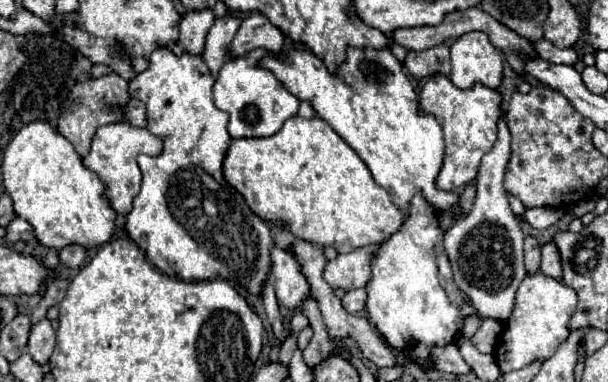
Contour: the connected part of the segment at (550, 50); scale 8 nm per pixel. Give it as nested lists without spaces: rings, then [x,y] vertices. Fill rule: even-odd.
[[[541,39],[541,41],[535,41],[533,43],[537,55],[549,63],[565,63],[565,65],[573,65],[577,55],[573,49],[557,49],[553,43],[549,43],[547,39]]]

